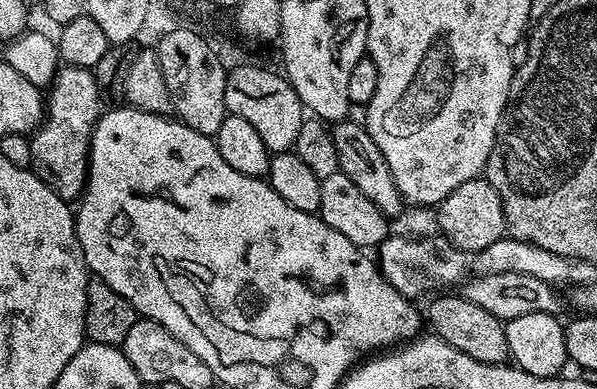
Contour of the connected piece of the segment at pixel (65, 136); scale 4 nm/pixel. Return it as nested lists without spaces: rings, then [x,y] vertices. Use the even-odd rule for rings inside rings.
[[[59,66],[44,95],[41,123],[29,136],[32,157],[29,168],[42,178],[61,199],[74,201],[86,190],[86,173],[90,165],[90,137],[104,113],[104,93],[96,85],[88,67]]]

